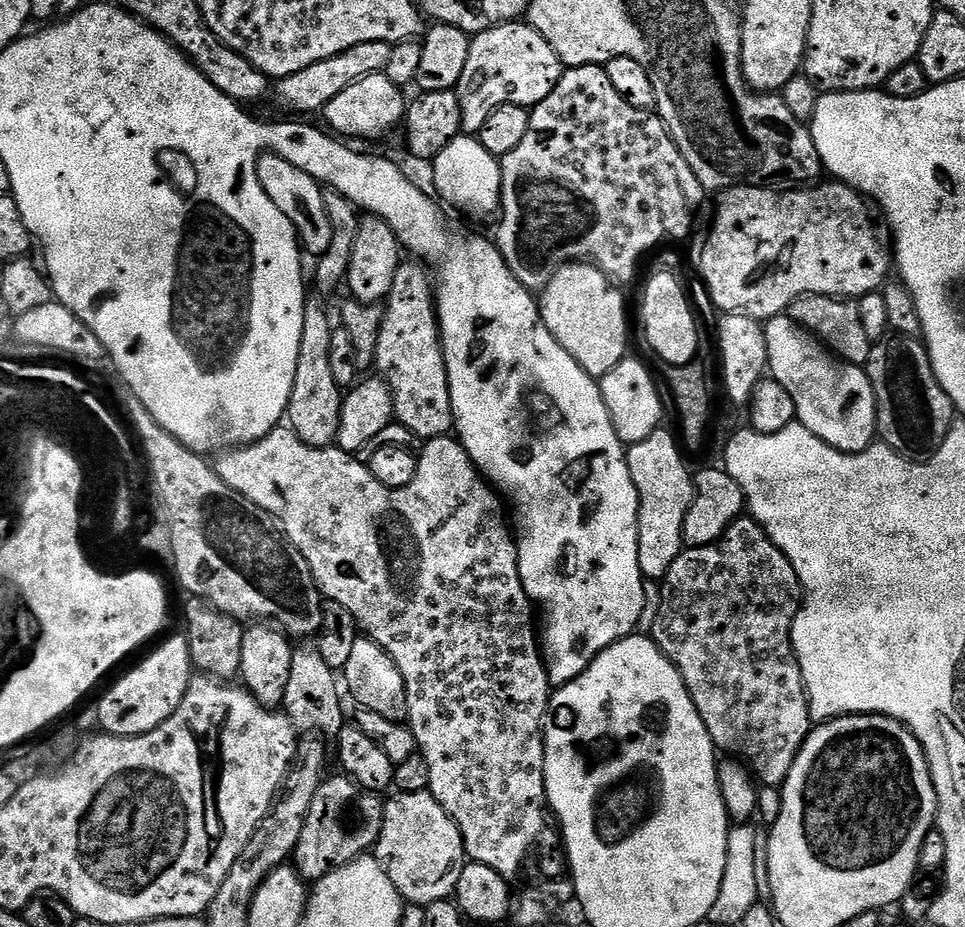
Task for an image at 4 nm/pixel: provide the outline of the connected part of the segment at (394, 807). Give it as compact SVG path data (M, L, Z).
M429 791L396 792L387 797L374 855L386 870L386 878L400 891L400 899L421 906L449 899L466 863L464 839L454 818L442 810Z

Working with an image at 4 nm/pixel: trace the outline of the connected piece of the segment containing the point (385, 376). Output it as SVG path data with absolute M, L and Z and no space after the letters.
M401 263L396 272L392 293L387 298L384 308L382 330L378 334L378 350L376 351L375 371L390 386L394 398L395 419L402 426L427 442L436 436L447 436L453 431L452 403L450 402L450 386L444 361L444 343L440 341L440 318L436 315L436 293L434 280L428 277L429 269L423 263Z

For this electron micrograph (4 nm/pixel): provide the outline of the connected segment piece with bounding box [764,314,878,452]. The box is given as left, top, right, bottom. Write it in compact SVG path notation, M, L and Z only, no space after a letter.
M787 314L765 323L764 337L767 371L794 398L797 421L839 452L861 452L869 448L878 433L876 399L867 371L859 364L847 364Z

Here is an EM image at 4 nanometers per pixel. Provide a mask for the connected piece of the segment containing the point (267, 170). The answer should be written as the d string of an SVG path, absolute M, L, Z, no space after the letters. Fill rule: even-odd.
M269 150L258 158L256 163L256 173L258 182L262 182L262 190L282 210L286 218L294 226L297 236L300 237L300 243L303 251L309 257L319 258L330 250L332 241L332 223L326 214L326 202L324 201L325 189L320 188L320 184L304 168L299 168L292 160L287 160L284 156L279 156L279 151ZM309 252L309 253L308 253Z

